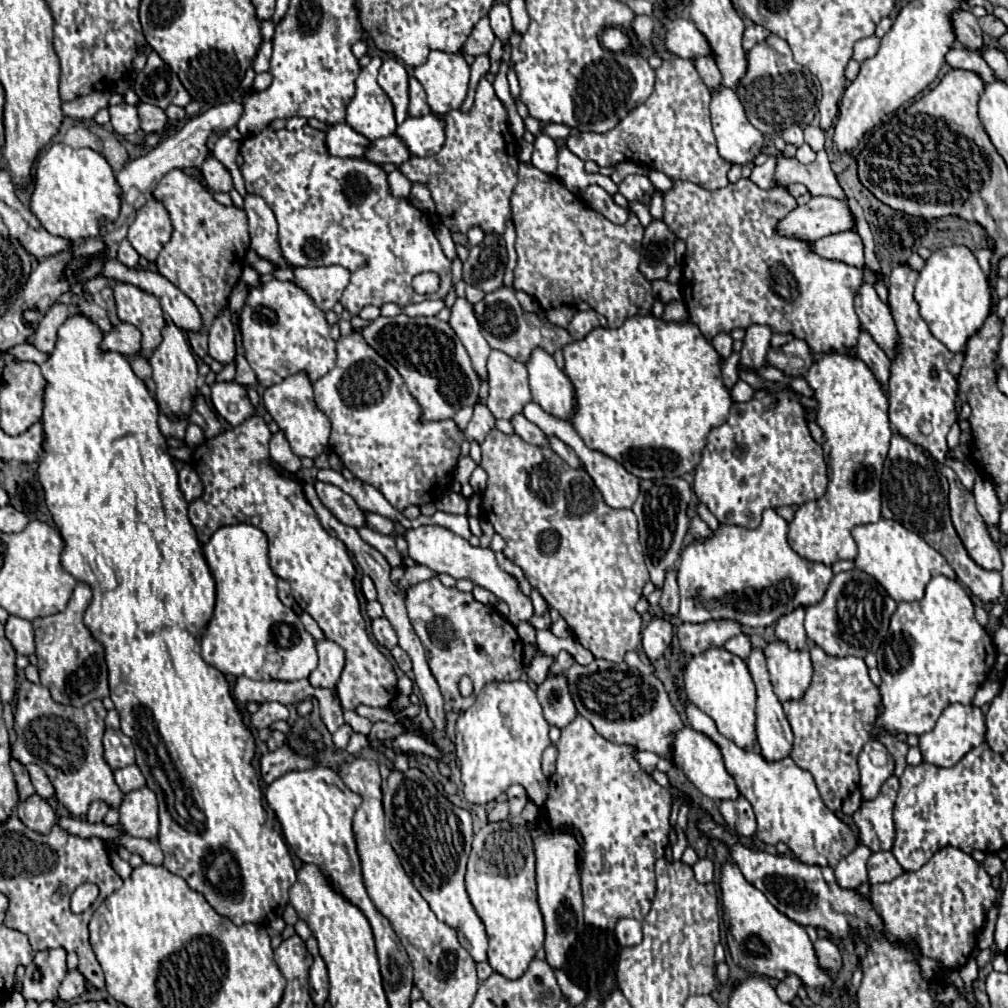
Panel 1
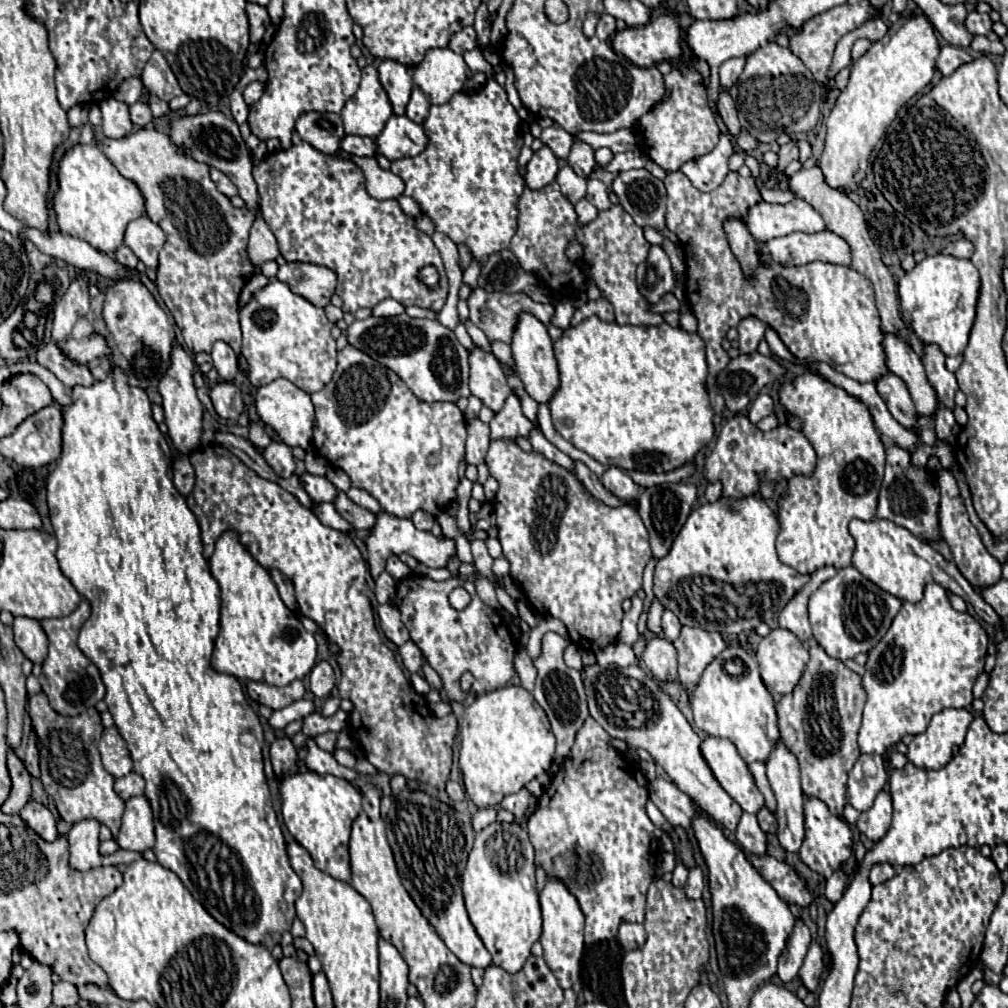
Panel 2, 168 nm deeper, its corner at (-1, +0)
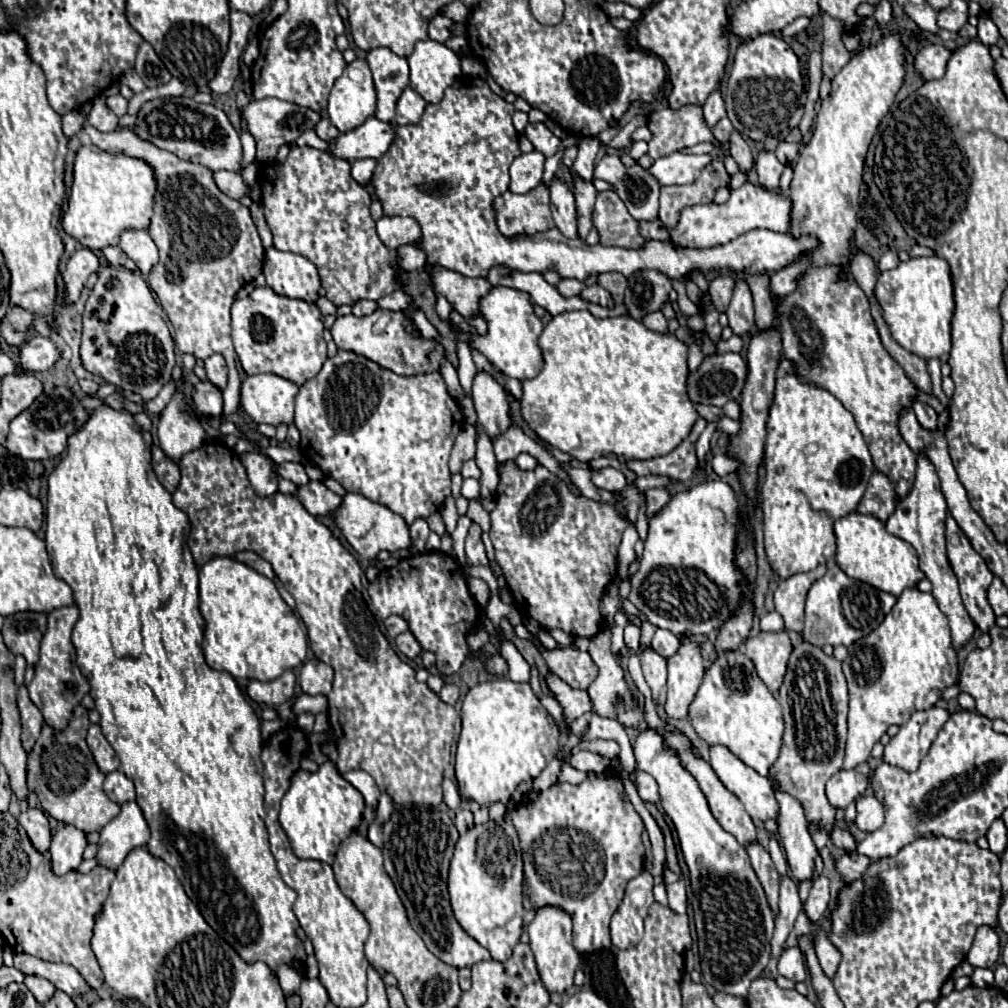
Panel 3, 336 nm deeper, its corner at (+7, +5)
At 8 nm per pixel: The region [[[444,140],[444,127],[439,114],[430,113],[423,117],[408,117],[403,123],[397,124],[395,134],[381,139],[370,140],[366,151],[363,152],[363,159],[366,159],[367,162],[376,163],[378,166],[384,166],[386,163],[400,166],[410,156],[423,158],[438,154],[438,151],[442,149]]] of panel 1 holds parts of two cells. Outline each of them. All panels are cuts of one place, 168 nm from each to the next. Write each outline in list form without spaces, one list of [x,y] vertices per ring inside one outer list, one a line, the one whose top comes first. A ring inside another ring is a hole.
[[[434,113],[406,118],[397,124],[395,135],[402,139],[411,156],[421,158],[438,154],[445,140],[442,119]]]
[[[395,134],[381,139],[370,140],[366,151],[363,152],[363,159],[367,162],[376,163],[378,166],[384,166],[386,163],[393,163],[400,166],[410,158],[410,152],[402,139]]]

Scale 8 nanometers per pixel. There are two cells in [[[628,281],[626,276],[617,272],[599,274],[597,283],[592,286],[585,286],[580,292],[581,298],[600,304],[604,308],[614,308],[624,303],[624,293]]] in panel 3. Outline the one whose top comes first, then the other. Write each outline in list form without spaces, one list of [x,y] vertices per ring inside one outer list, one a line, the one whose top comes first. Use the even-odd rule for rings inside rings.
[[[617,272],[599,274],[596,284],[603,286],[603,288],[611,293],[611,297],[613,297],[616,305],[624,303],[624,293],[628,284],[626,276]]]
[[[599,284],[586,285],[582,292],[580,292],[580,295],[581,298],[594,304],[600,304],[604,308],[611,309],[616,306],[611,293],[603,288],[603,286],[599,286]]]

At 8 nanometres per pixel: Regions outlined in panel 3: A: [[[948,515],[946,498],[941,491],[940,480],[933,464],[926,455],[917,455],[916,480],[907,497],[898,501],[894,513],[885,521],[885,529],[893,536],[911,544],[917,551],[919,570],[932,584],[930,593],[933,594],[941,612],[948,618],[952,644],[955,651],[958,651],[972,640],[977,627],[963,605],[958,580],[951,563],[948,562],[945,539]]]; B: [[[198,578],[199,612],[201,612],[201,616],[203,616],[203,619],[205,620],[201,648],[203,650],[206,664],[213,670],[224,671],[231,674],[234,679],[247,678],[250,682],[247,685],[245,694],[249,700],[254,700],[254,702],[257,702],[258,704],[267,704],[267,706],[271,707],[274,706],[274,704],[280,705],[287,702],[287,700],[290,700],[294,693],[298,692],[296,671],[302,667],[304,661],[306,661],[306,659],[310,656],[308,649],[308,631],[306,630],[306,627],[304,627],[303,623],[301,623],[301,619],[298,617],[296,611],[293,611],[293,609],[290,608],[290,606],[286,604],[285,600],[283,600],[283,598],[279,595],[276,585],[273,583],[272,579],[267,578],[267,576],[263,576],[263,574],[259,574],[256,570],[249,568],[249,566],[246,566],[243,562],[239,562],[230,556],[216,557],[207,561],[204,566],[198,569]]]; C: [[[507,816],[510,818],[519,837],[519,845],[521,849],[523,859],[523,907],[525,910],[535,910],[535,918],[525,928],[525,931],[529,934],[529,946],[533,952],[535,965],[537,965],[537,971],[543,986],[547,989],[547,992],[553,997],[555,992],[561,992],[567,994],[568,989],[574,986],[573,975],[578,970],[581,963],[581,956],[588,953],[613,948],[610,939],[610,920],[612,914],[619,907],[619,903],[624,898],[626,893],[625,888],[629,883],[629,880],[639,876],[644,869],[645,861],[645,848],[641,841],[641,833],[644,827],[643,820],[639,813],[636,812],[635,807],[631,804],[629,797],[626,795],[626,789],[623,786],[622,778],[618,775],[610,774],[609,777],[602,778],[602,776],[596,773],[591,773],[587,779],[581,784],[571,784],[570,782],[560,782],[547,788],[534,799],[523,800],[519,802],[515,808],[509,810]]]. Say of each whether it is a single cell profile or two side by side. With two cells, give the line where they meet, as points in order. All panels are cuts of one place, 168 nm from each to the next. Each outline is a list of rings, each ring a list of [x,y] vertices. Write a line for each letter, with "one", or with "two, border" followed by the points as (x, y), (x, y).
A: one
B: two, border (296, 670), (289, 668), (269, 681), (249, 680)
C: two, border (536, 911), (544, 905), (557, 906), (565, 911), (571, 919), (572, 946), (581, 955)

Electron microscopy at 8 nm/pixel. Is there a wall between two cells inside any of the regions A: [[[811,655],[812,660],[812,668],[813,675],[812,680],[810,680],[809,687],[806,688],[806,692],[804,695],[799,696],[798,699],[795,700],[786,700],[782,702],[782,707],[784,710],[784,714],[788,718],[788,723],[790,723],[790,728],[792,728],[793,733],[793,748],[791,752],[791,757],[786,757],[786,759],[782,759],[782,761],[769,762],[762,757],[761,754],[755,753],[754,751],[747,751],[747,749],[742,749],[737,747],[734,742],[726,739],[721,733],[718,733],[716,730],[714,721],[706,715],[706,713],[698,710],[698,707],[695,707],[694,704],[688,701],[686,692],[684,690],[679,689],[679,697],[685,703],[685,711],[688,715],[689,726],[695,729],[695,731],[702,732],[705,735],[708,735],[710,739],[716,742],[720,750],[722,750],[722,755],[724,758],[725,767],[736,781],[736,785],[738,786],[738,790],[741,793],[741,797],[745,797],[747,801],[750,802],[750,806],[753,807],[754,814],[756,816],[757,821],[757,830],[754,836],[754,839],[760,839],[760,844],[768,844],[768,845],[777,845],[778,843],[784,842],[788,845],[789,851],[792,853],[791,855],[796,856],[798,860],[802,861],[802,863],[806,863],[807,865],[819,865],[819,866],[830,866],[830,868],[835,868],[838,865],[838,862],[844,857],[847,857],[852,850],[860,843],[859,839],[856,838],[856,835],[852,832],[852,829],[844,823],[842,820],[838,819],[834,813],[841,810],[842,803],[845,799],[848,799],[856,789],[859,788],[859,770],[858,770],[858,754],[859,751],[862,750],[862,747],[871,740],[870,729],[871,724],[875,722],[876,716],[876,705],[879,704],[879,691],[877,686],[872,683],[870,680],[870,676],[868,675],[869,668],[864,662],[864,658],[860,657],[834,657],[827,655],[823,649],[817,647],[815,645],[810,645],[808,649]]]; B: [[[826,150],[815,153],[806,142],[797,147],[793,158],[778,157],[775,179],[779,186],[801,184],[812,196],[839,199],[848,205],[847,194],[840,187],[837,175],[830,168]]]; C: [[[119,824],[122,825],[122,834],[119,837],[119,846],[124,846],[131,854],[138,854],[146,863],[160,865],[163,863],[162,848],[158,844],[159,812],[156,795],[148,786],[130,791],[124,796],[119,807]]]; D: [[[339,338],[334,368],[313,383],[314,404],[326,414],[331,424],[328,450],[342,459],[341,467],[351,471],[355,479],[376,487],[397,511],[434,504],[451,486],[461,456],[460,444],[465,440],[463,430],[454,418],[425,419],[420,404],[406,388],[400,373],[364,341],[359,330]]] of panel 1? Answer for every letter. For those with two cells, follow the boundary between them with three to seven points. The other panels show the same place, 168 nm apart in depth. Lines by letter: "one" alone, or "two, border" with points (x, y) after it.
A: two, border (791, 757), (798, 766), (811, 775), (814, 786), (825, 806), (834, 812)
B: two, border (816, 153), (813, 161), (808, 163), (802, 163), (793, 158)
C: two, border (123, 834), (153, 839), (155, 841)
D: one

